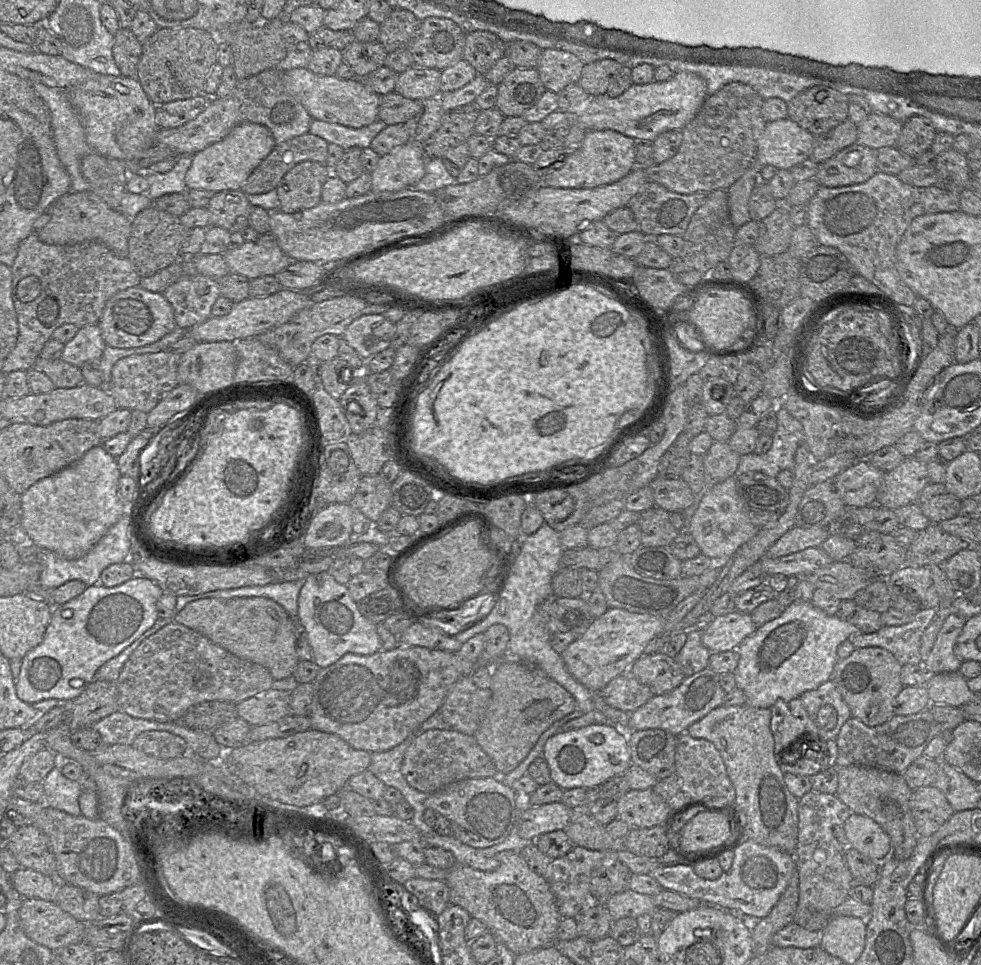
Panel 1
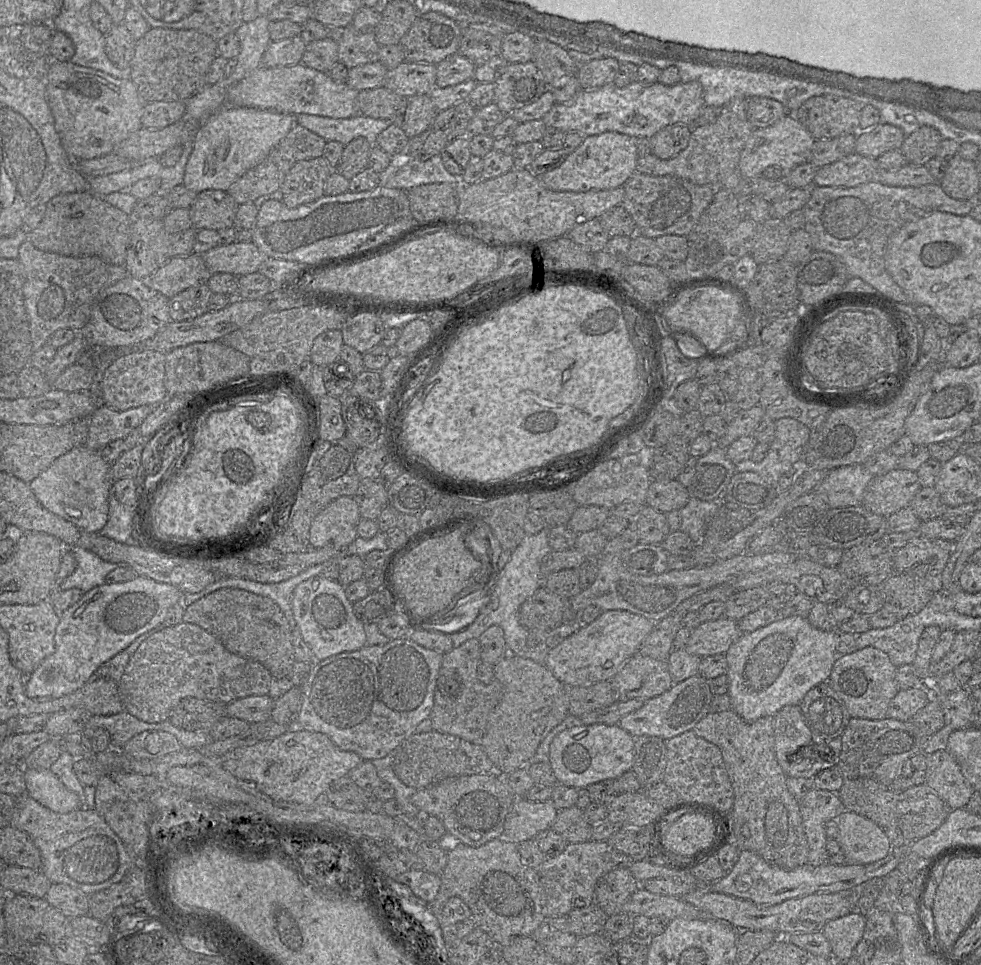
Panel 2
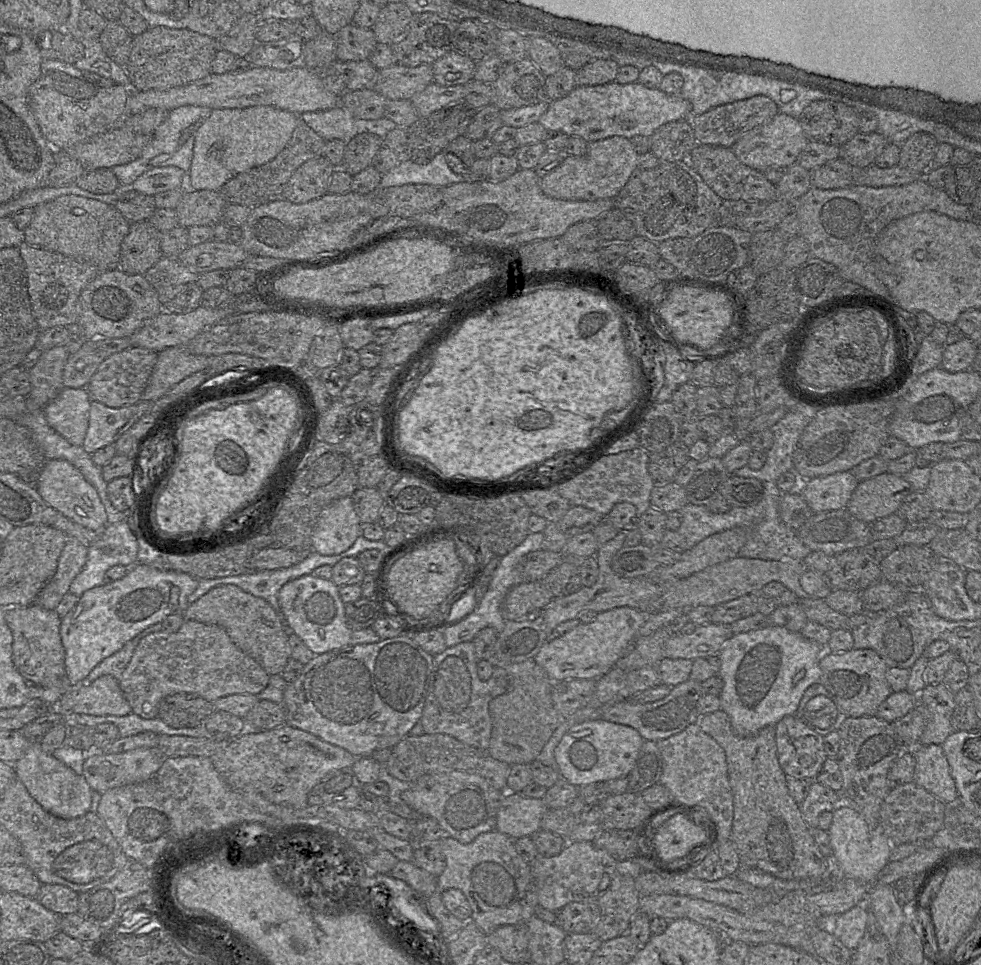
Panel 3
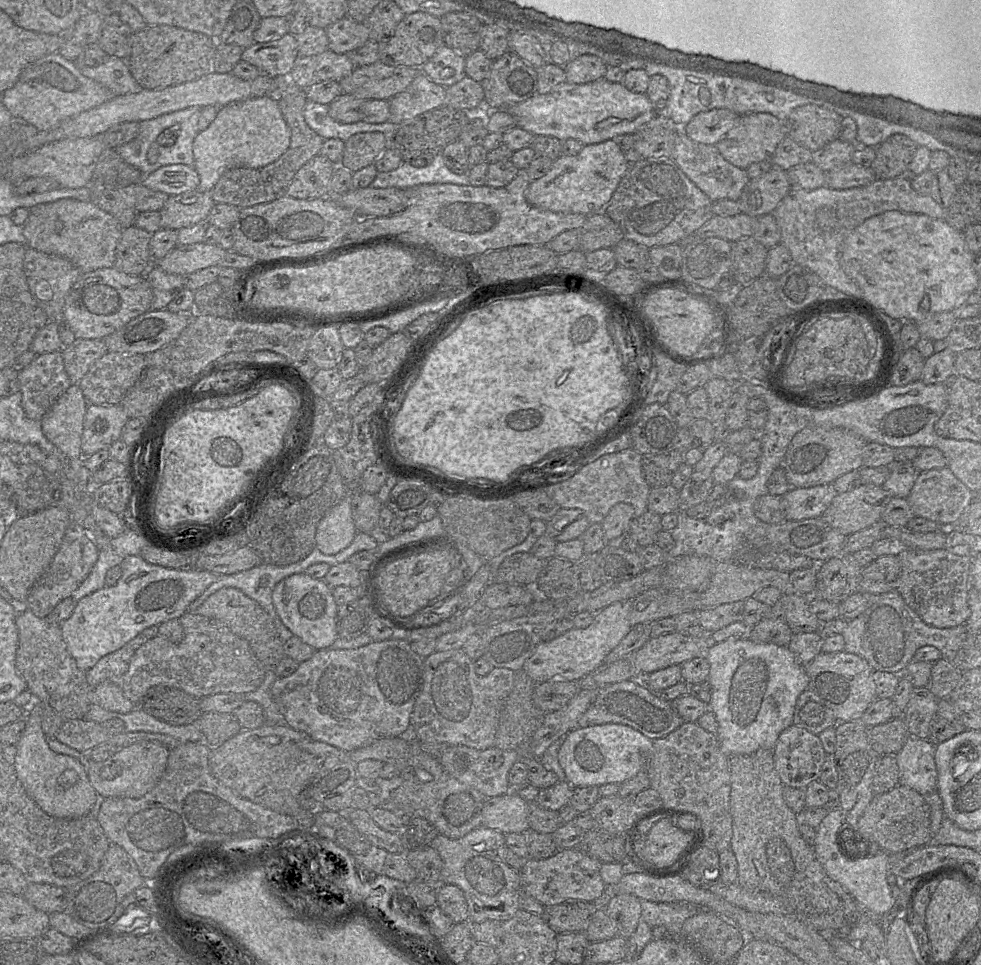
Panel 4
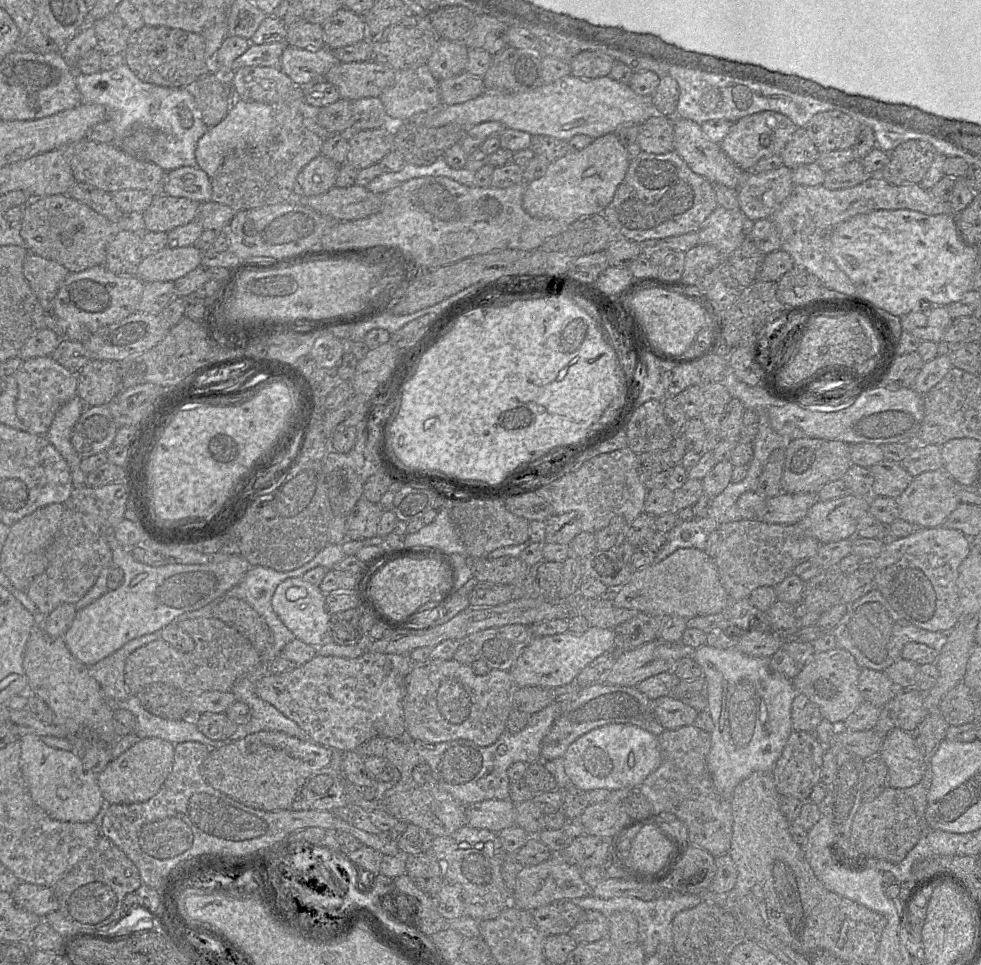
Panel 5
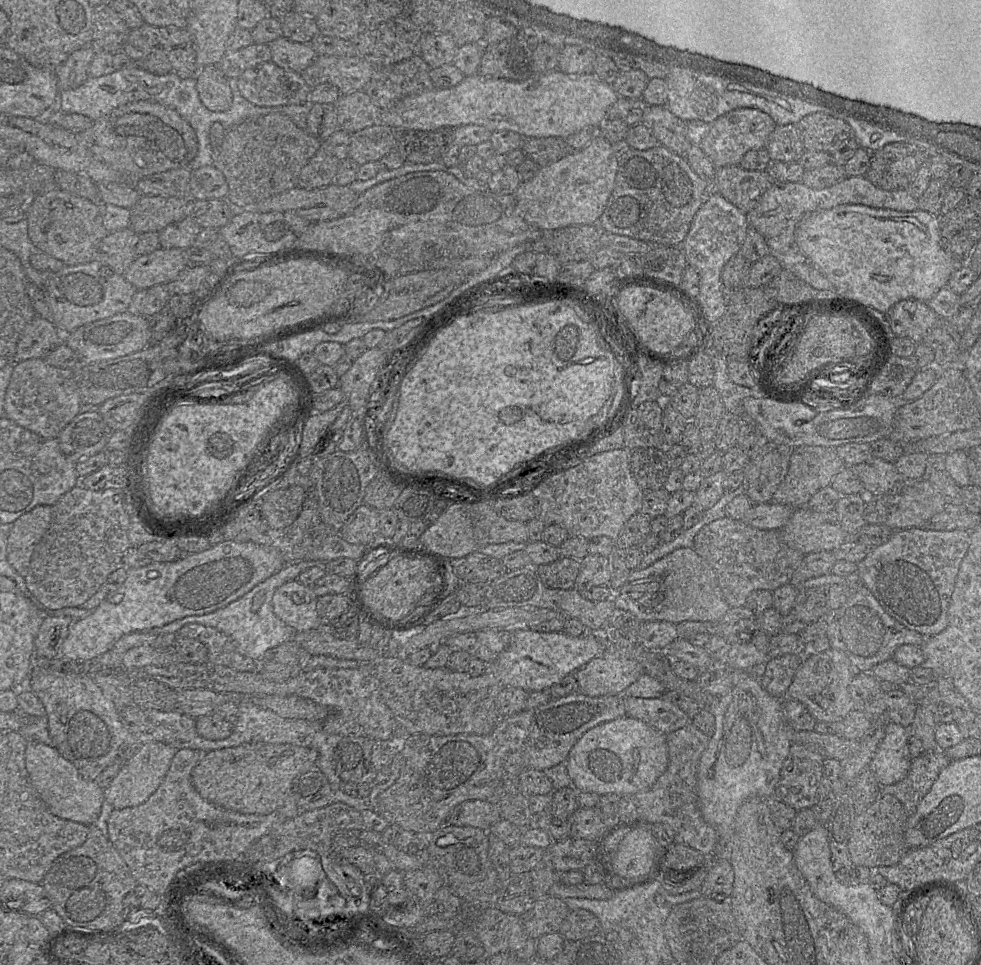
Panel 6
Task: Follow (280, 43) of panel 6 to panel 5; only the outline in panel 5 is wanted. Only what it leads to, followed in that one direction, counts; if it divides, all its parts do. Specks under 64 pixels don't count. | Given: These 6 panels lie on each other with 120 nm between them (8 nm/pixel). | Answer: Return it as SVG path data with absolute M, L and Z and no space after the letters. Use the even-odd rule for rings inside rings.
M287 45L280 61L280 69L299 87L322 81L324 75L339 61L329 48L299 49Z

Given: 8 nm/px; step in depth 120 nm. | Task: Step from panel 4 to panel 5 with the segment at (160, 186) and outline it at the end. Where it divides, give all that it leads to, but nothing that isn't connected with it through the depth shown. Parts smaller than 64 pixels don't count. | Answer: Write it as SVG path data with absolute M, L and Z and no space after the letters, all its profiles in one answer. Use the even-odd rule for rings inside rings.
M197 166L177 168L167 172L163 194L208 202L212 194L211 179Z

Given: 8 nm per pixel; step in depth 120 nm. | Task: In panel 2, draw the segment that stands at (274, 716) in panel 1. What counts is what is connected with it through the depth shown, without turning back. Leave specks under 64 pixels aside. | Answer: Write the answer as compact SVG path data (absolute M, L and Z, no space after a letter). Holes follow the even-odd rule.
M269 695L247 696L226 704L226 715L249 724L258 723L271 719L273 706L274 699Z

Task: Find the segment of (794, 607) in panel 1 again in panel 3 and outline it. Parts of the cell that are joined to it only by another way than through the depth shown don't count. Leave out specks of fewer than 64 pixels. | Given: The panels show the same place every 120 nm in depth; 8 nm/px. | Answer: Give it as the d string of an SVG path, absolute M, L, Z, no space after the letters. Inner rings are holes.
M768 625L767 627L761 628L759 630L733 634L726 641L717 655L720 659L720 670L718 675L723 680L723 689L719 695L721 709L729 716L734 732L740 737L749 737L755 735L764 727L775 726L785 716L795 715L806 689L814 683L818 683L819 681L821 676L819 660L825 651L825 647L821 646L815 641L805 638L800 632L792 632L782 626Z

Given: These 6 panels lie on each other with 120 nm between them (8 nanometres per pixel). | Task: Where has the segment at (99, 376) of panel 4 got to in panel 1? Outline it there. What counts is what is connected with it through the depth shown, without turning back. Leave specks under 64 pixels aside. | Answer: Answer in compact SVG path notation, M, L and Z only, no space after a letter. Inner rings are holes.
M172 351L131 355L118 360L111 373L106 390L114 399L116 408L150 412L178 383L178 365L182 354Z

